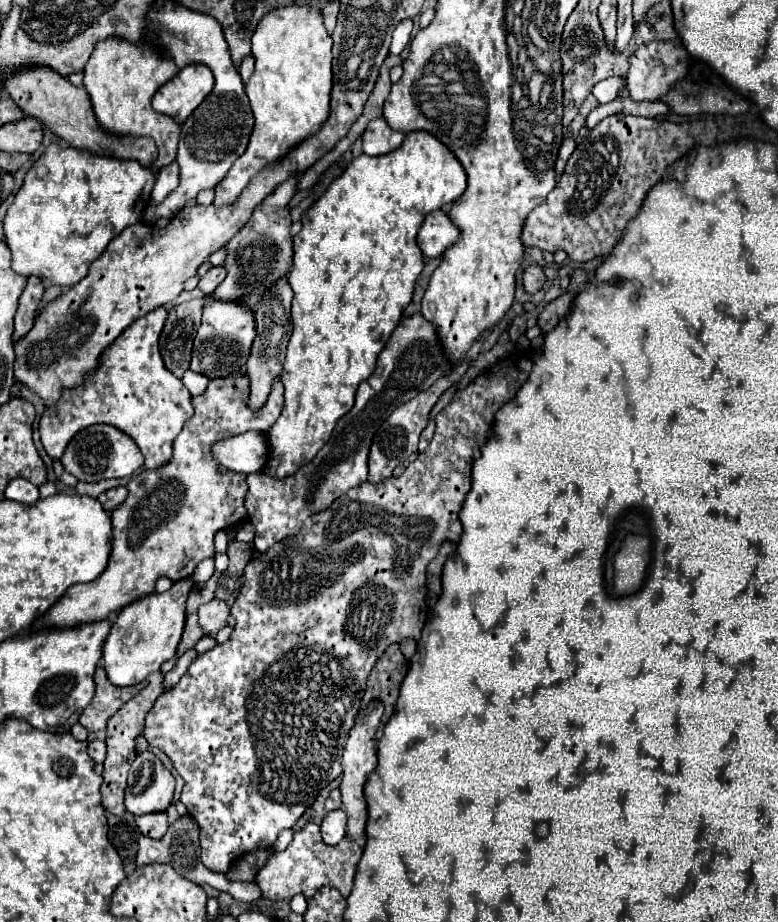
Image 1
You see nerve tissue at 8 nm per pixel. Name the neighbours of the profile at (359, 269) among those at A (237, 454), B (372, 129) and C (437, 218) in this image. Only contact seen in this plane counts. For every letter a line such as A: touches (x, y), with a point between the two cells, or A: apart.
A: touches (269, 450)
B: touches (388, 151)
C: touches (417, 232)

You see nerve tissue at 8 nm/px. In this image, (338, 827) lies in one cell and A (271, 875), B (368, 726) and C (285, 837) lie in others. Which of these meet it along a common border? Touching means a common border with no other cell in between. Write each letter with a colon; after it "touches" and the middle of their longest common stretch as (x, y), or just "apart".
A: touches (326, 843)
B: touches (345, 821)
C: apart

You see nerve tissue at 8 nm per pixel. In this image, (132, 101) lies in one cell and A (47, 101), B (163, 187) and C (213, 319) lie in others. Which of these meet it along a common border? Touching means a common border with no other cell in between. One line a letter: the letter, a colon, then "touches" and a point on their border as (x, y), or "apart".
A: touches (120, 133)
B: touches (165, 166)
C: apart

